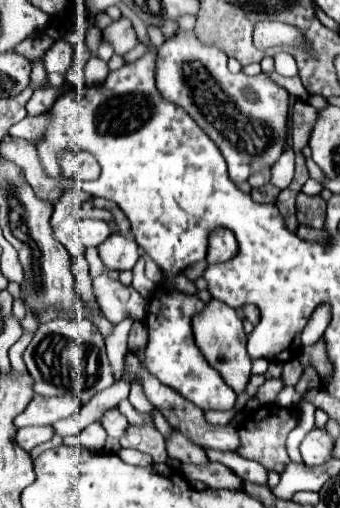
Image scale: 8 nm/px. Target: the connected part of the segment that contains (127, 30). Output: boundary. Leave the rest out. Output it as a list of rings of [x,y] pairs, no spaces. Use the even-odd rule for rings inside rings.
[[[121,16],[119,20],[111,22],[105,30],[103,30],[103,40],[109,42],[115,50],[115,54],[123,56],[125,52],[129,52],[135,44],[137,44],[137,34],[133,30],[133,24],[129,18]]]

